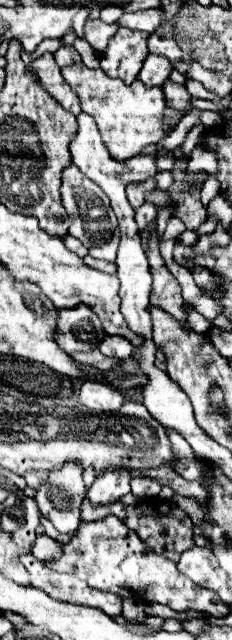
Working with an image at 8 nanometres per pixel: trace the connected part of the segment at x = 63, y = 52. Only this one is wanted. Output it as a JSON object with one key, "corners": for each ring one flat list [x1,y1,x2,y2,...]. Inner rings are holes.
{"corners":[[61,46,55,52,55,62,59,64,59,68,65,68,67,64,81,64,81,56,73,46]]}

